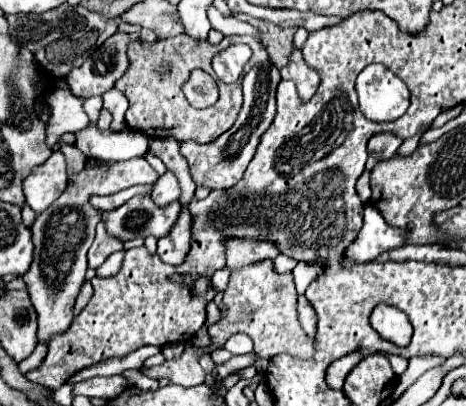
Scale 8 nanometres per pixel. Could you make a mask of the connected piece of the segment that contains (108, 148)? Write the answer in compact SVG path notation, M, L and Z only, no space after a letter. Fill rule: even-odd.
M89 125L77 133L77 147L83 153L89 153L89 157L99 159L99 161L123 161L123 159L131 159L137 155L143 157L149 149L149 137L139 131L133 131L129 127L125 127L123 131L113 131L113 129L101 131L97 125Z

